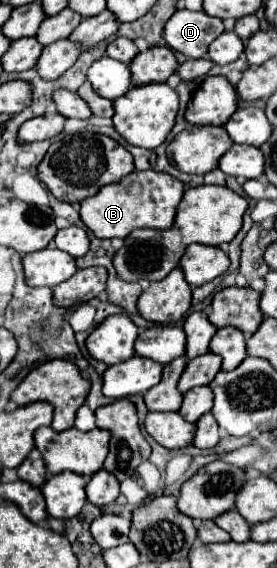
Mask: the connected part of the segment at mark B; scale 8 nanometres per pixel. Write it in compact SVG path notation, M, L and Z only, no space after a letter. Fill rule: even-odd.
M156 170L132 172L124 180L116 182L116 184L102 186L102 190L98 190L98 194L82 200L80 202L80 218L86 224L86 228L90 228L96 236L126 238L136 228L166 230L174 222L176 208L180 204L182 194L184 194L184 184L166 172L156 172ZM130 182L140 182L142 194L128 196L124 192L124 184L130 184Z

